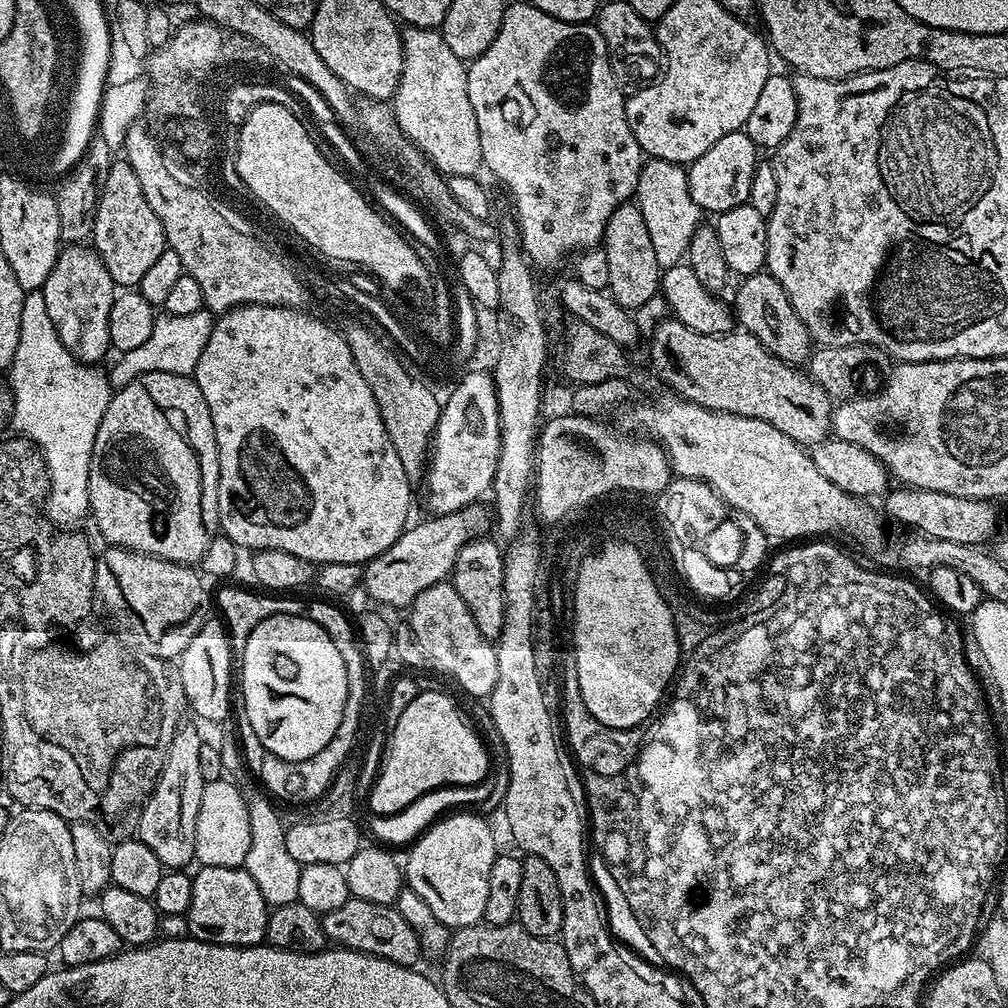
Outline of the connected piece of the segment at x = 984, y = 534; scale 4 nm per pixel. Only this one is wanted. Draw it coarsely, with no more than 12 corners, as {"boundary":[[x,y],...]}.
{"boundary":[[896,486],[885,514],[917,533],[984,546],[997,505]]}

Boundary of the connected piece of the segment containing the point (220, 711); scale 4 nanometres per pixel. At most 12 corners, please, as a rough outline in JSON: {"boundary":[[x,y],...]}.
{"boundary":[[219,619],[205,620],[178,658],[187,707],[224,720],[234,653]]}

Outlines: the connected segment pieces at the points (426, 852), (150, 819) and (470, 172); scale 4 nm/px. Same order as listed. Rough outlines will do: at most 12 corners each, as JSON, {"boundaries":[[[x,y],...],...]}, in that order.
{"boundaries":[[[445,815],[407,849],[407,887],[449,930],[479,924],[498,839]],[[177,728],[138,839],[168,870],[194,860],[205,786],[198,729]],[[403,29],[392,110],[445,177],[484,168],[465,61]]]}

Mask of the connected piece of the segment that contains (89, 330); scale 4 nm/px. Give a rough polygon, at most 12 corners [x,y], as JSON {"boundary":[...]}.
{"boundary":[[61,247],[42,291],[62,346],[110,352],[118,291],[95,248]]}

